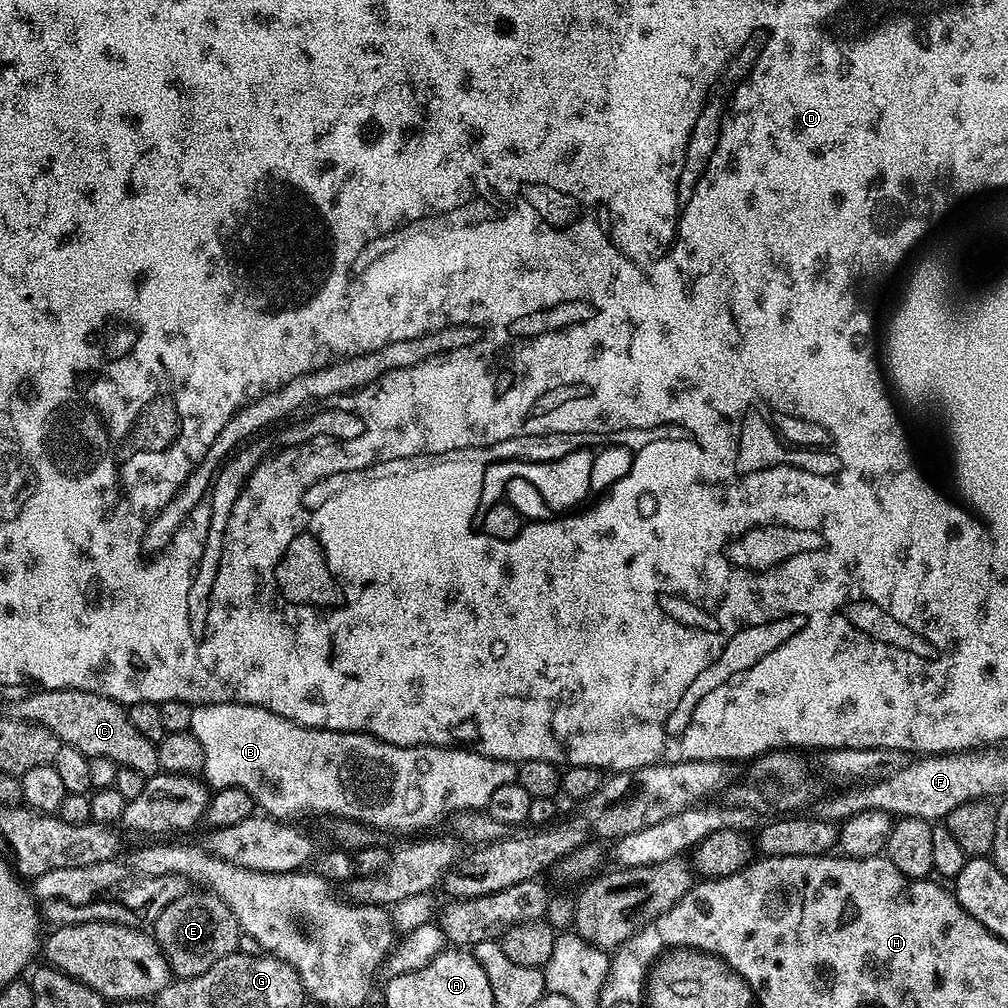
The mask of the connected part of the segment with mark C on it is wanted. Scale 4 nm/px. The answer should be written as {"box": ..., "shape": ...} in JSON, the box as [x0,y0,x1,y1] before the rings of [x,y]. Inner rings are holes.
{"box":[11,688,162,777],"shape":[[[53,688],[51,690],[34,690],[30,696],[24,697],[13,706],[11,715],[17,720],[31,720],[34,724],[44,724],[60,739],[61,744],[69,744],[89,758],[98,756],[110,758],[117,766],[138,770],[138,774],[144,777],[159,776],[162,769],[158,762],[158,750],[150,738],[143,736],[137,730],[128,717],[125,705],[116,700],[106,698],[102,694],[94,694],[86,690],[74,690],[73,688]]]}

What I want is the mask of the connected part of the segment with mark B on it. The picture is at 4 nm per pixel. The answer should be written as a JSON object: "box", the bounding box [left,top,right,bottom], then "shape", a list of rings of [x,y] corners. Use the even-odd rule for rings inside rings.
{"box":[192,704,517,832],"shape":[[[202,704],[192,709],[192,730],[202,742],[202,750],[206,750],[206,766],[202,773],[203,779],[213,789],[241,788],[251,794],[253,801],[260,804],[265,813],[273,818],[292,818],[292,815],[305,808],[308,812],[329,812],[329,817],[345,820],[359,820],[373,830],[379,828],[393,828],[396,832],[410,832],[414,828],[424,828],[442,816],[457,812],[470,812],[487,809],[490,798],[502,786],[517,783],[517,765],[510,760],[499,760],[484,756],[480,752],[473,752],[463,746],[421,746],[419,748],[403,748],[397,744],[388,744],[384,740],[359,732],[331,732],[325,728],[307,728],[295,724],[293,720],[282,718],[265,708],[253,704]]]}

